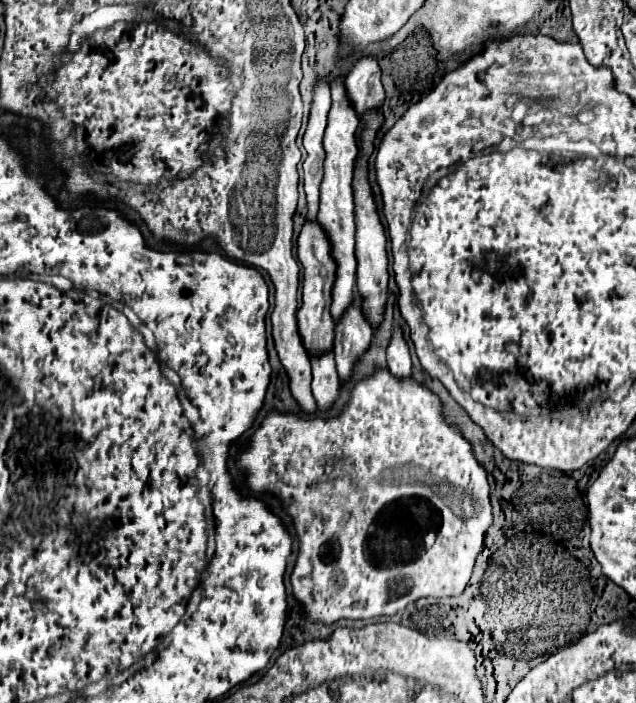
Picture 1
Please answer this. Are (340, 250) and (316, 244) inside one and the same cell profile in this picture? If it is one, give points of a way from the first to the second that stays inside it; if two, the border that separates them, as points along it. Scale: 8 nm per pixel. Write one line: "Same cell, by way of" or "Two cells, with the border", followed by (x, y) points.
Two cells, with the border (317, 222), (322, 228), (323, 234), (326, 235), (326, 239), (330, 242), (330, 255), (335, 265), (330, 313), (336, 323)

